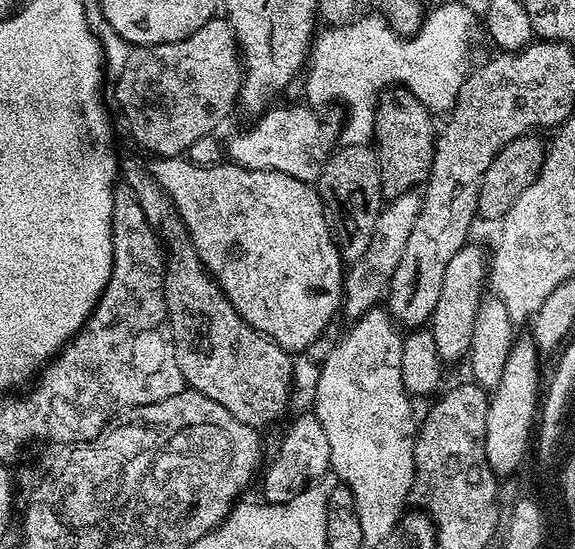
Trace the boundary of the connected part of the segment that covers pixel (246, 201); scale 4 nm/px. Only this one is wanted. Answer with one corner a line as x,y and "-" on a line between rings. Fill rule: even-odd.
154,157
149,161
150,175
168,193
200,261
232,301
236,313
285,351
297,353
312,346
325,333
334,314
344,307
344,260
317,190
296,177
288,177
288,173
250,171
233,161
214,166
194,164
186,157

